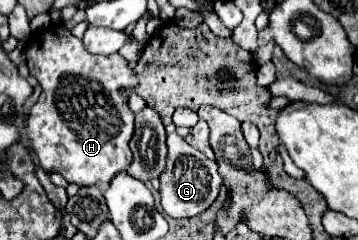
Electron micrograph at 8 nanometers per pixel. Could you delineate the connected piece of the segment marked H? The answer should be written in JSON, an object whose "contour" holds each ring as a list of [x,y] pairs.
{"contour":[[[55,23],[55,29],[49,29],[44,35],[35,35],[33,39],[29,39],[25,47],[25,59],[29,73],[39,81],[43,89],[37,103],[29,109],[25,121],[29,151],[35,155],[39,167],[59,173],[69,183],[77,185],[109,183],[115,173],[125,171],[133,159],[129,151],[129,141],[135,127],[133,113],[127,101],[129,95],[137,89],[137,73],[129,67],[127,59],[119,53],[99,57],[87,53],[81,39],[77,39],[63,23]]]}

